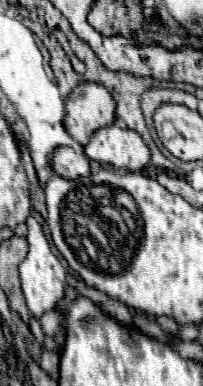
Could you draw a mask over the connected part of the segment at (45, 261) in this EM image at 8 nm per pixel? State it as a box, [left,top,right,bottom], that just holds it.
[19,215,65,317]

